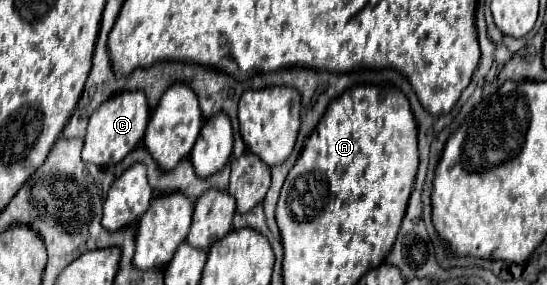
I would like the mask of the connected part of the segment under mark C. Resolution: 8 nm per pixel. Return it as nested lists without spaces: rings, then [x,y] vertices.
[[[123,91],[103,103],[89,119],[85,145],[83,145],[83,161],[93,165],[111,165],[119,163],[129,151],[133,151],[143,139],[145,127],[149,121],[149,105],[143,91]]]

